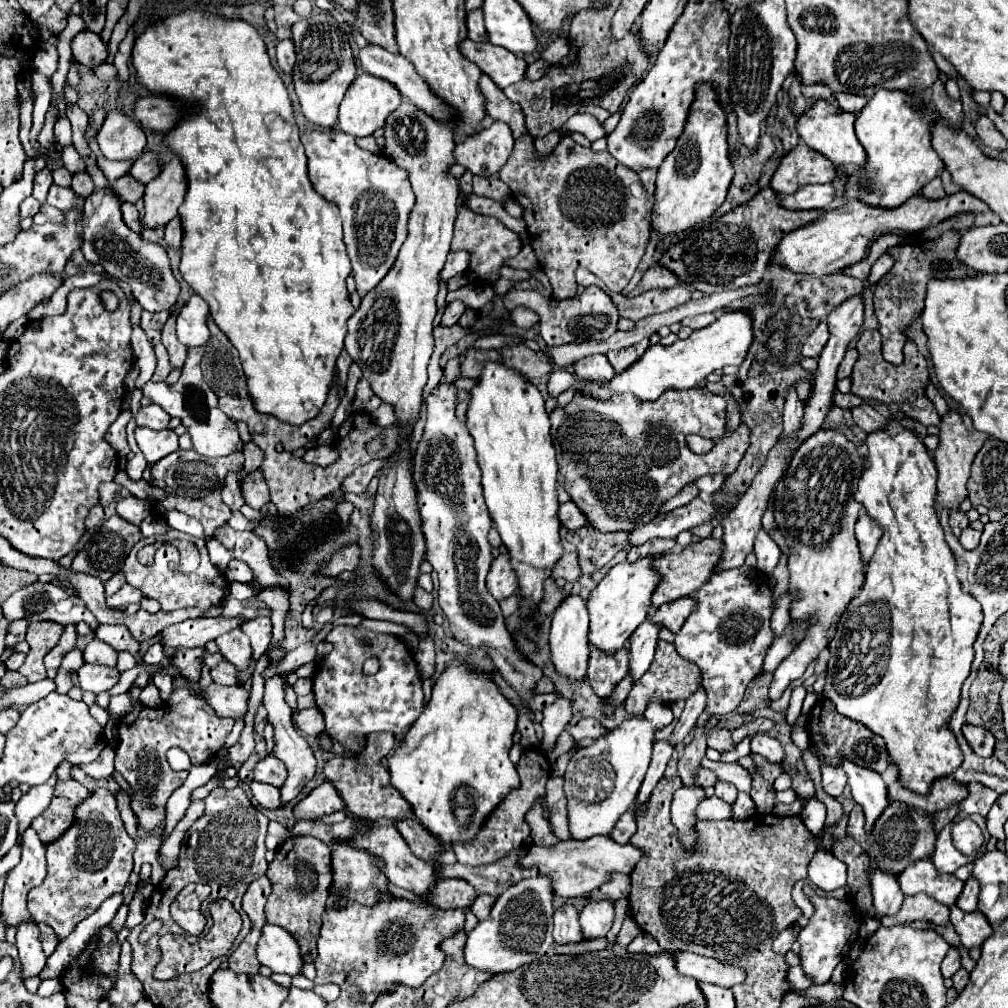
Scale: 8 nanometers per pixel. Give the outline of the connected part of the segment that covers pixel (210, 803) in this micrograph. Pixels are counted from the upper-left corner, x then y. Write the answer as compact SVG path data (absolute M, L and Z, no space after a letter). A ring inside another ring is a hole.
M215 788L207 798L205 798L205 812L201 818L195 820L195 824L187 830L183 842L181 842L181 852L179 852L179 864L175 868L171 868L167 872L167 876L155 886L147 908L145 908L145 918L139 926L135 926L131 930L131 934L127 936L127 942L131 944L131 948L135 950L139 946L137 936L139 930L143 930L147 926L147 922L161 918L163 920L163 928L159 934L185 934L183 928L179 928L169 914L169 906L175 900L175 896L191 882L205 882L211 884L211 900L215 898L227 898L233 902L233 906L237 910L241 910L241 918L243 918L243 928L239 932L239 938L243 940L245 934L249 932L249 918L241 908L241 898L247 890L247 886L257 880L259 876L263 876L267 872L267 860L265 860L265 836L267 836L267 824L269 818L265 814L261 814L251 800L247 798L243 788Z

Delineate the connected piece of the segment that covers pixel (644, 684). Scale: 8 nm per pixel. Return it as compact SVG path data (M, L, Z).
M659 640L657 650L655 650L655 658L649 666L649 670L635 682L631 694L625 700L625 710L631 716L641 716L651 700L661 700L663 704L673 704L673 700L685 700L691 696L691 692L697 688L699 684L699 668L695 662L679 656L679 652L675 650L673 642L665 642Z

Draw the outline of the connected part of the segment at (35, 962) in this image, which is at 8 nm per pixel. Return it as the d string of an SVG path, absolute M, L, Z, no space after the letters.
M21 922L17 926L17 948L19 960L23 964L23 976L29 978L33 974L39 974L46 964L47 957L41 948L39 928L35 922Z

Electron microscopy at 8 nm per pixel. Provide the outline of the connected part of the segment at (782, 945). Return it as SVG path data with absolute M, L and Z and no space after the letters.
M791 925L789 928L780 932L773 941L773 950L780 954L786 954L797 939L800 927L798 925Z

